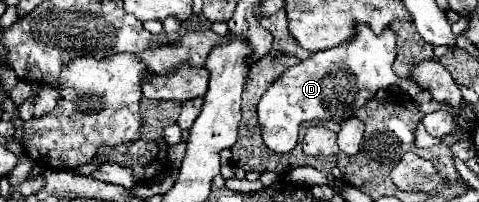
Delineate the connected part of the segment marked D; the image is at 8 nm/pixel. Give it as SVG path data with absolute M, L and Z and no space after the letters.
M358 25L354 41L324 49L290 67L282 77L270 85L258 103L258 121L262 125L262 139L274 153L288 153L296 147L298 131L304 121L344 121L354 115L358 107L374 99L378 89L388 89L392 83L400 83L402 93L415 97L421 87L409 79L400 79L392 71L396 59L396 33L386 27L376 35L368 25Z

